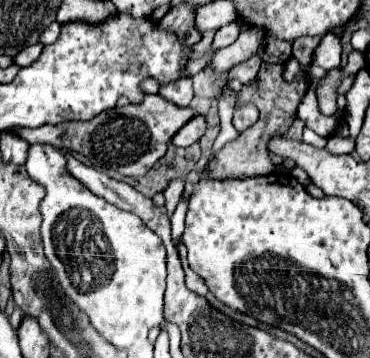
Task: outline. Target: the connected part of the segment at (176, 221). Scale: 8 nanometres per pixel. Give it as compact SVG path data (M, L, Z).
M182 197L174 215L172 215L172 237L174 243L178 243L182 231L184 231L184 217L186 217L186 209L188 209L188 197Z

